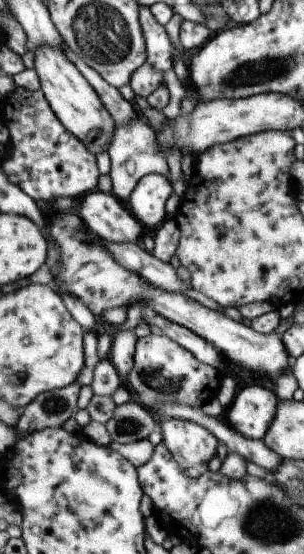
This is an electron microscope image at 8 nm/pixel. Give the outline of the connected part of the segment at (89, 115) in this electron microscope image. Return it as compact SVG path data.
M40 48L32 52L35 56L34 67L39 71L41 79L41 89L58 119L61 119L62 125L85 143L94 155L100 155L104 151L108 153L109 147L113 145L117 122L89 79L86 79L77 64L70 61L58 48Z

